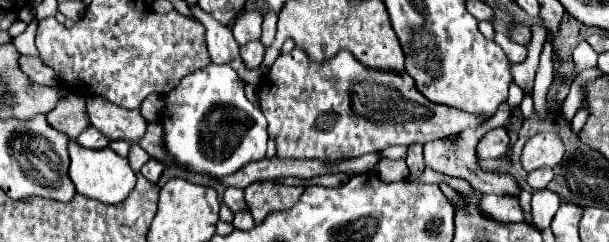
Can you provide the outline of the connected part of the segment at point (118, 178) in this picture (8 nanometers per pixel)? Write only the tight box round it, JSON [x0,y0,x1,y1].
[69,141,135,203]

